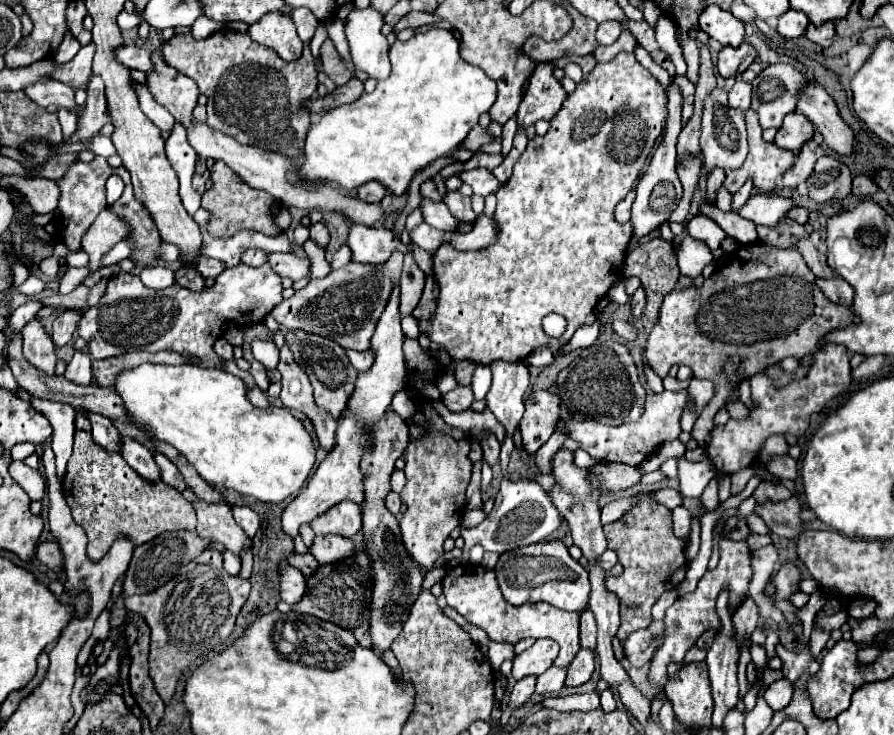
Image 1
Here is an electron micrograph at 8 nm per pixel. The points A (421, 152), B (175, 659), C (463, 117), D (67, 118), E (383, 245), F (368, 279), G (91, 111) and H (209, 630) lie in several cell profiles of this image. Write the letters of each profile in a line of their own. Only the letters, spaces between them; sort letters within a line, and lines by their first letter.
A C
B H
D
E
F
G

